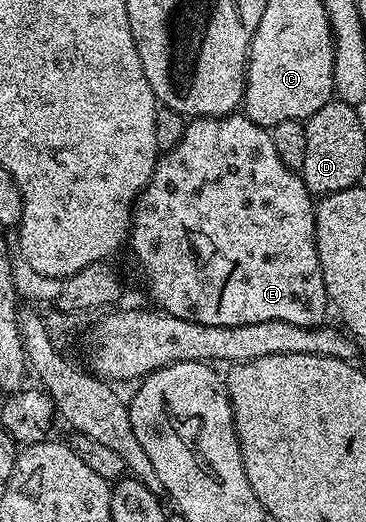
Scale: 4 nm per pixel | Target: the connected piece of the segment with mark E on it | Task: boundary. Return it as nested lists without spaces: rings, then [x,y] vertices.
[[[238,111],[228,117],[195,117],[187,124],[180,143],[176,143],[176,147],[165,150],[159,156],[154,174],[151,175],[146,188],[138,194],[132,206],[128,249],[134,252],[134,257],[138,260],[143,275],[146,276],[146,289],[150,292],[151,299],[155,301],[153,304],[161,312],[205,325],[236,327],[248,323],[264,323],[268,319],[280,319],[284,323],[296,323],[300,327],[313,329],[327,320],[326,309],[328,310],[326,288],[316,251],[315,204],[315,198],[308,191],[301,176],[281,162],[270,133],[263,126],[252,123],[252,119]]]

